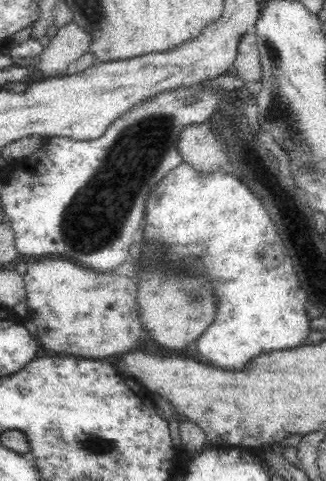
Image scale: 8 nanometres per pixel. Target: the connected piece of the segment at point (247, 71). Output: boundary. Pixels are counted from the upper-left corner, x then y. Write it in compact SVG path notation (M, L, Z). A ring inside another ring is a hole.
M247 31L240 36L232 68L239 78L247 82L261 80L262 66L255 31Z

